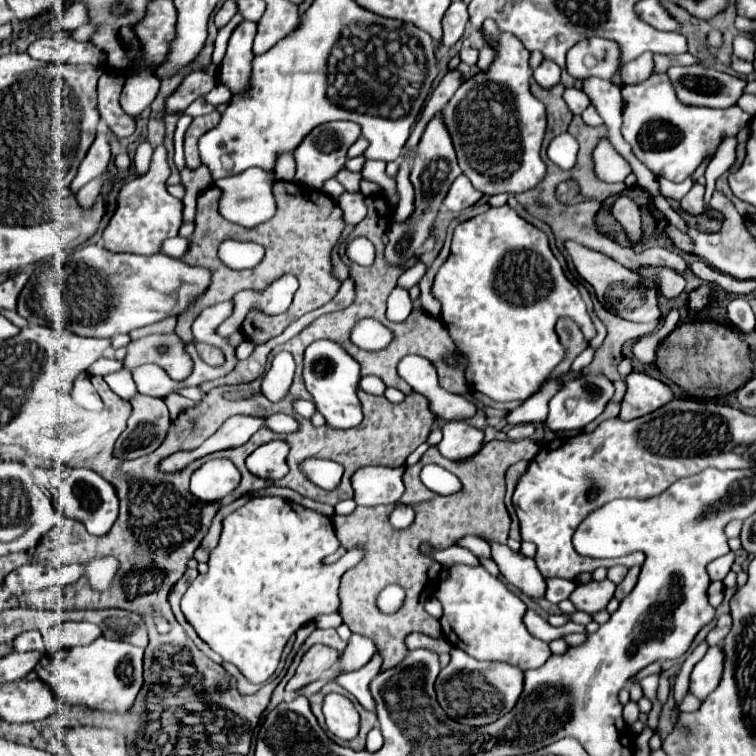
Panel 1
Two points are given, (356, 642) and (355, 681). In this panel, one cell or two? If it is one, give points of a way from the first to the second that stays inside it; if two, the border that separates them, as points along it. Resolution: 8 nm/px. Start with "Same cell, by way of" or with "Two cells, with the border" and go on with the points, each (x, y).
Two cells, with the border (342, 674), (360, 670), (360, 668), (363, 668), (370, 662), (377, 651)

